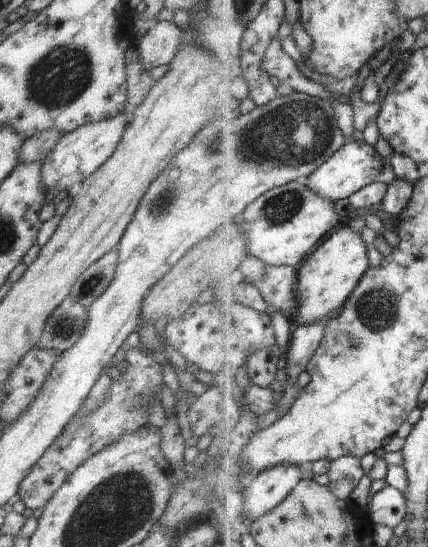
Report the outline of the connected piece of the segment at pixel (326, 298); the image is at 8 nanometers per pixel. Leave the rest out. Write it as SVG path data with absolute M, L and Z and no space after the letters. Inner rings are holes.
M341 225L335 233L310 254L298 268L299 285L297 320L300 326L310 326L332 317L344 308L347 300L355 294L360 281L367 275L370 267L370 246L364 242L361 232Z

